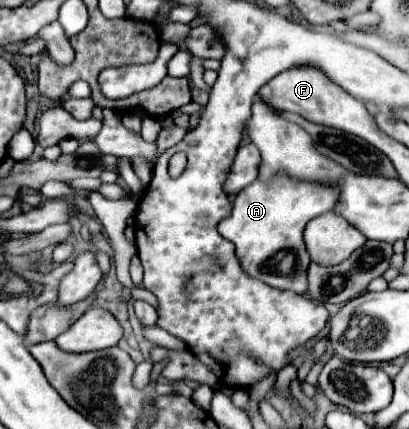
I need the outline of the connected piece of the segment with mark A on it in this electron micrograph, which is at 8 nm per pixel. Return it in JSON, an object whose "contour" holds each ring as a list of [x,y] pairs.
{"contour":[[[275,176],[269,182],[255,180],[233,200],[231,214],[219,222],[219,234],[233,242],[243,272],[279,290],[303,294],[307,290],[309,254],[303,244],[303,228],[309,220],[331,212],[339,190],[313,182]]]}

